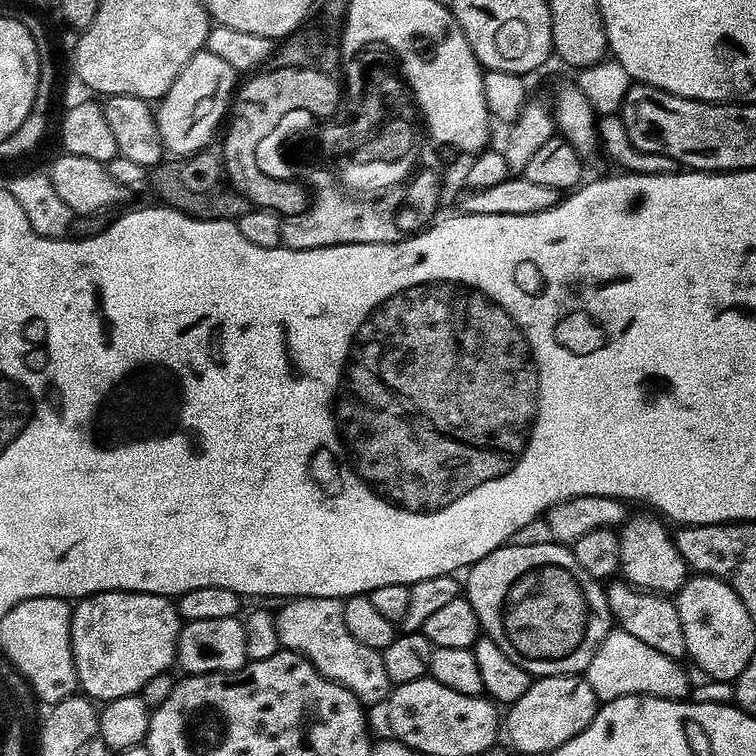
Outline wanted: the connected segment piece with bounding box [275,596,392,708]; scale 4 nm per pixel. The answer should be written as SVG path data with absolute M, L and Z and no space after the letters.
M295 597L283 604L285 605L275 613L276 633L283 649L299 652L307 657L324 677L346 685L365 707L371 708L371 706L376 706L379 703L381 705L387 699L388 693L392 689L392 683L389 675L386 674L384 655L377 648L363 645L358 638L354 637L354 634L350 634L346 627L344 600L341 597Z

